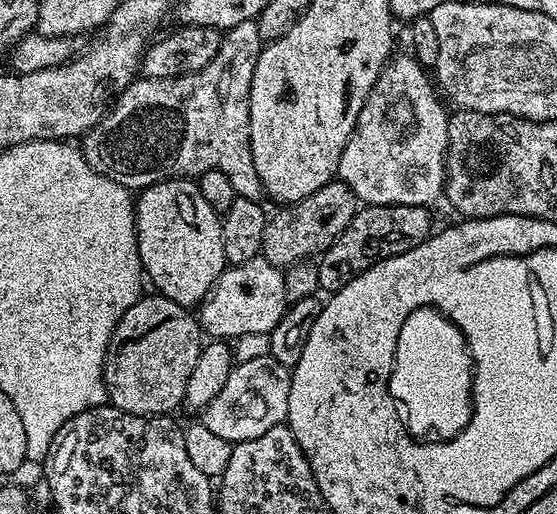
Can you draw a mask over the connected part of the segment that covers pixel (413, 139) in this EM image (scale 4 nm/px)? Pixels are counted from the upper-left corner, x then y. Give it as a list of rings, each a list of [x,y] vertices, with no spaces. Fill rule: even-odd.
[[[404,55],[404,57],[392,56],[388,60],[387,66],[380,71],[377,83],[369,91],[369,95],[357,115],[357,123],[355,124],[355,130],[349,135],[349,143],[345,147],[345,151],[341,151],[341,163],[337,174],[338,180],[344,181],[363,205],[425,205],[431,207],[434,206],[433,203],[438,197],[440,200],[444,196],[443,182],[447,180],[447,118],[449,113],[448,110],[443,110],[444,102],[441,97],[441,102],[439,102],[438,96],[440,97],[440,94],[429,76],[428,70],[424,69],[410,55]]]

